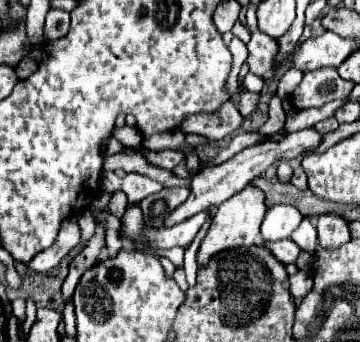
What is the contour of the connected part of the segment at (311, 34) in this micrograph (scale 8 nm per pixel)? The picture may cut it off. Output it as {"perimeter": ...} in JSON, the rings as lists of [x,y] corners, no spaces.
{"perimeter":[[[316,20],[312,25],[306,24],[299,43],[301,44],[309,38],[316,38],[322,35],[325,31],[326,29],[324,29],[321,25],[321,20]]]}

